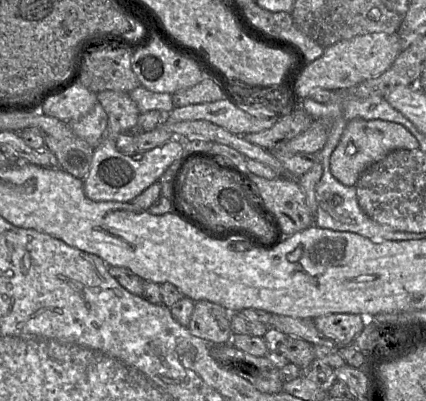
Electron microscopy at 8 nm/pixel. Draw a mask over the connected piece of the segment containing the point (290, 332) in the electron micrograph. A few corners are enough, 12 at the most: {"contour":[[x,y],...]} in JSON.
{"contour":[[272,314],[268,325],[313,345],[337,348],[313,319]]}

